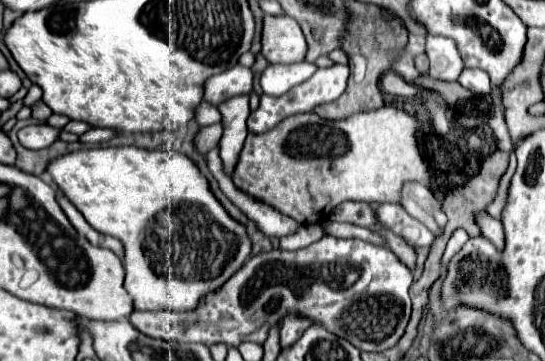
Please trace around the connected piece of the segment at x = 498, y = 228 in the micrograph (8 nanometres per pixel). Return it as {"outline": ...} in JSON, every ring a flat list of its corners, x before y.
{"outline":[[479,214,479,226,483,230,483,236,489,238,497,248,505,248,505,234,503,234,503,224,497,218,491,218,489,214]]}

